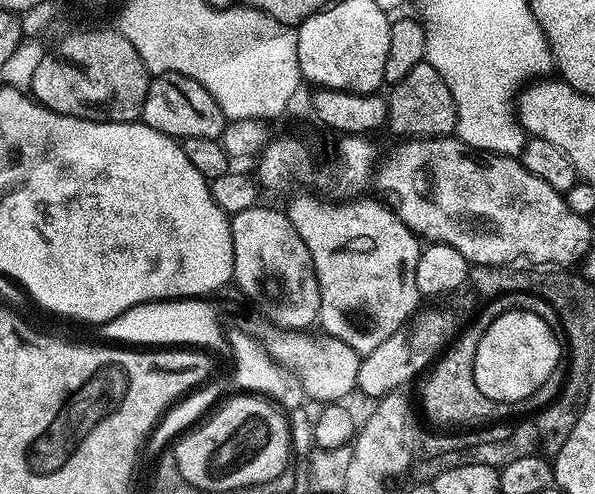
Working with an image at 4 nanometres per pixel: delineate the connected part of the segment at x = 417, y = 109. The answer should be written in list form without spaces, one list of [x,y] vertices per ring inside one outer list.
[[[421,62],[403,77],[403,81],[392,84],[388,92],[389,117],[388,130],[393,130],[397,137],[449,137],[457,130],[457,110],[455,97],[447,89],[447,81],[435,73],[432,65]]]

